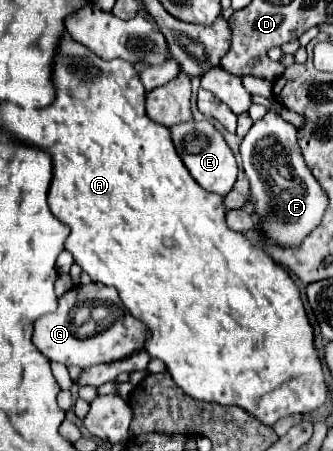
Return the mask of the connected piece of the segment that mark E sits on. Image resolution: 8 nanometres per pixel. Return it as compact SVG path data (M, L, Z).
M191 120L185 124L175 124L171 128L171 138L173 138L179 158L183 160L189 174L195 178L195 182L199 186L203 186L209 192L221 194L221 196L229 194L229 190L233 188L233 184L237 180L235 156L233 156L231 148L227 146L225 138L221 136L221 132L209 120L201 120L201 122Z

